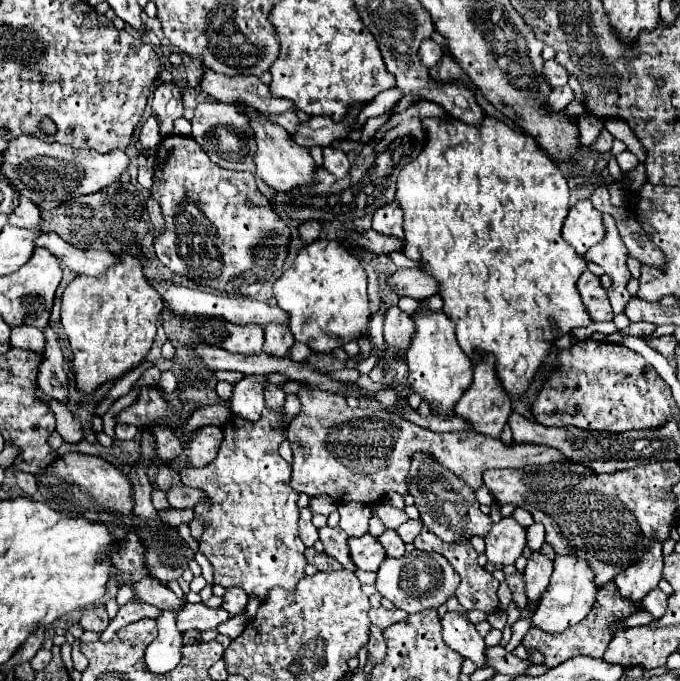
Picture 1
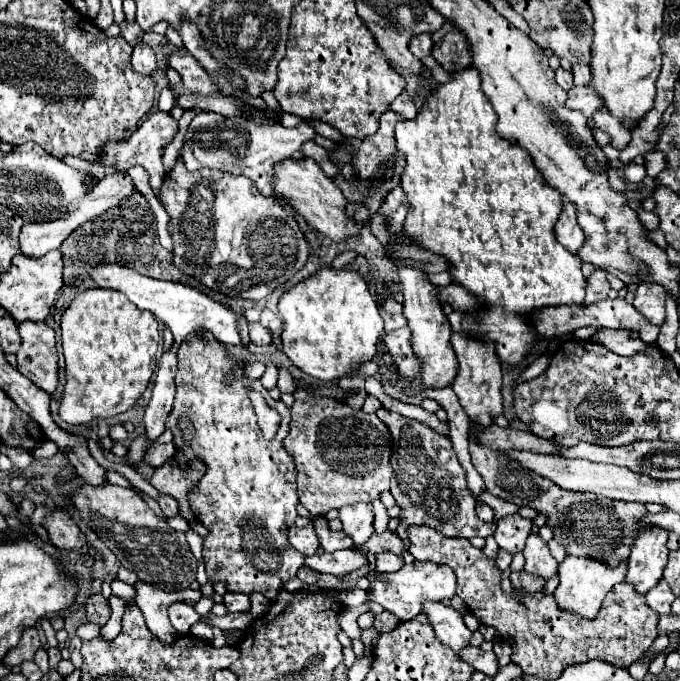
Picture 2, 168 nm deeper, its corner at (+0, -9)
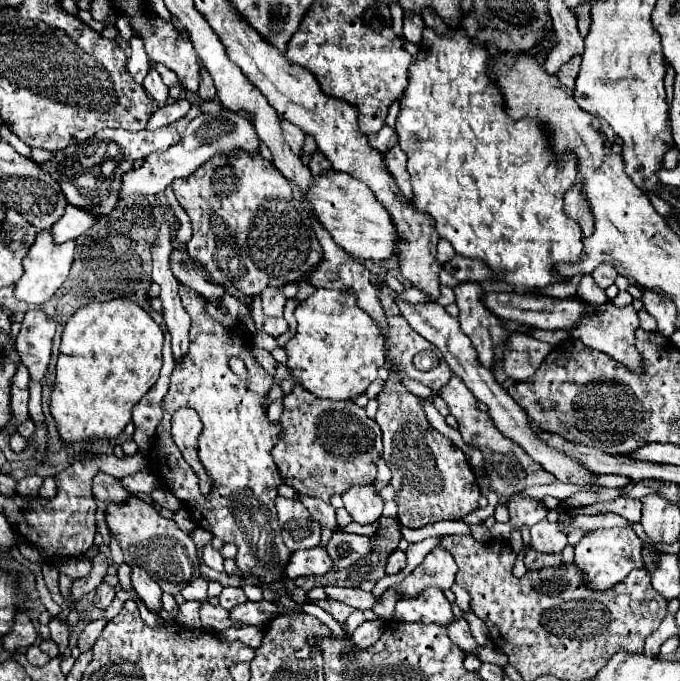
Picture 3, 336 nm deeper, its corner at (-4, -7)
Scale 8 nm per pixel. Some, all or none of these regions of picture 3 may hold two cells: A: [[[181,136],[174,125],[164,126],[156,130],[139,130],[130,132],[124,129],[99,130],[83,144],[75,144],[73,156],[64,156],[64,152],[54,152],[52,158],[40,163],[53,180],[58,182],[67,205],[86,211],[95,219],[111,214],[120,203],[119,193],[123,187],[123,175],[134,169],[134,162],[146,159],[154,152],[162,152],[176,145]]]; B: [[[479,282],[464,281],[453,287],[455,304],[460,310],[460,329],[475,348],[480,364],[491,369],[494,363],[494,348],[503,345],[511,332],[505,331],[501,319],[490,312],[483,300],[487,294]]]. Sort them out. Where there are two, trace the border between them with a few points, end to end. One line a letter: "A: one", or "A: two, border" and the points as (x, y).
A: one
B: one

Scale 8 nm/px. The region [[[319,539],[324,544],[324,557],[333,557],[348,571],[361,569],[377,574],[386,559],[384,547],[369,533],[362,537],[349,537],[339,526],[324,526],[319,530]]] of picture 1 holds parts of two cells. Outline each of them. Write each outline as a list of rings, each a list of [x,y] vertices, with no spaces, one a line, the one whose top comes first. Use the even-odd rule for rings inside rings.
[[[322,527],[319,530],[319,539],[324,544],[324,557],[333,557],[343,565],[345,570],[356,572],[357,568],[352,564],[352,558],[349,555],[349,536],[341,527]]]
[[[369,533],[362,537],[349,537],[348,549],[352,564],[361,571],[377,574],[382,561],[386,559],[384,547]]]

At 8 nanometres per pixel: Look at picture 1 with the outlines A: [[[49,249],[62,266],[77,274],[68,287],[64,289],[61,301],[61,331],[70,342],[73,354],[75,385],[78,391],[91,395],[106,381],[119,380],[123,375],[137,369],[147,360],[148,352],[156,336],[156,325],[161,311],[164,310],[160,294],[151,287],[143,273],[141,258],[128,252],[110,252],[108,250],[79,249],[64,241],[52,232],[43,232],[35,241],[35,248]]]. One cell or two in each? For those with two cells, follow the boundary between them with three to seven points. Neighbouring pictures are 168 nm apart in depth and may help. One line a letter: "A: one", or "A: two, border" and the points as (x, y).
A: two, border (117, 252), (118, 260), (105, 271), (96, 275), (77, 275)

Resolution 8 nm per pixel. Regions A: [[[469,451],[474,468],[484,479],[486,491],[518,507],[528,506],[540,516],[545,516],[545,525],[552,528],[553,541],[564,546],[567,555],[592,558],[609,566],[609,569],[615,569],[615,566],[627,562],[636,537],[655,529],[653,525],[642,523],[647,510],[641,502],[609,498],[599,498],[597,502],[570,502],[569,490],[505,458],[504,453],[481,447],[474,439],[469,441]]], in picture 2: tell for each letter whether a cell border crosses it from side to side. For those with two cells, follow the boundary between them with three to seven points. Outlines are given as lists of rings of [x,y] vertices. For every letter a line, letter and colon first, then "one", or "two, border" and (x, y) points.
A: one

